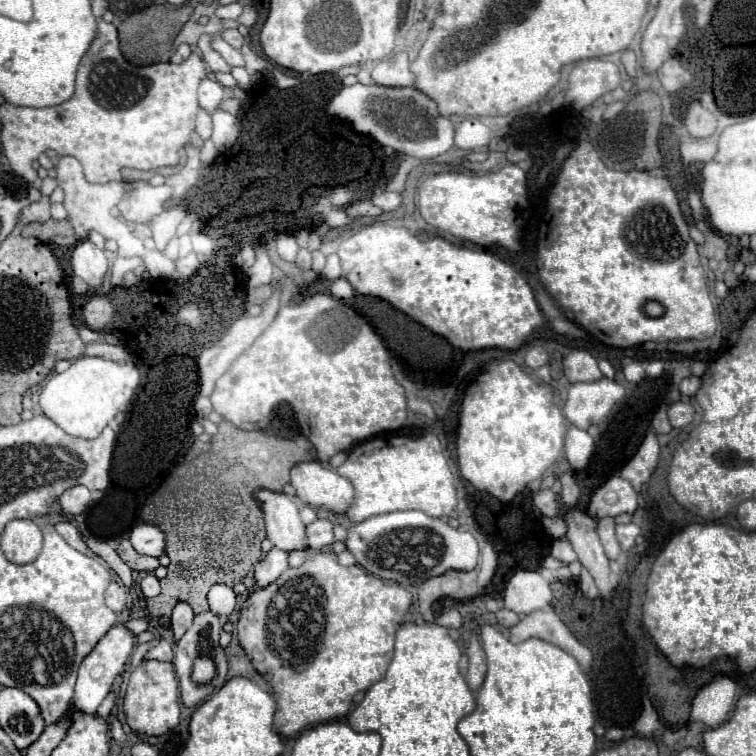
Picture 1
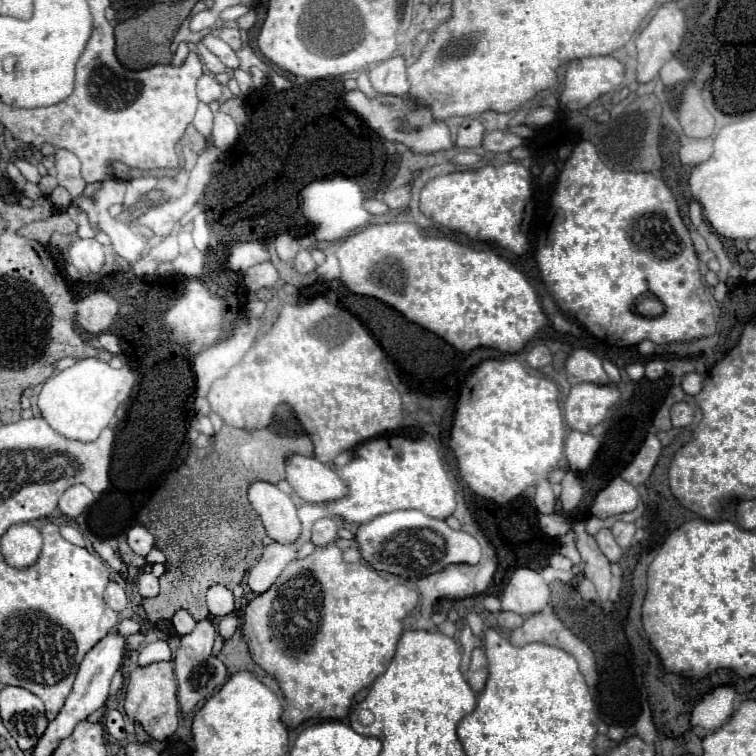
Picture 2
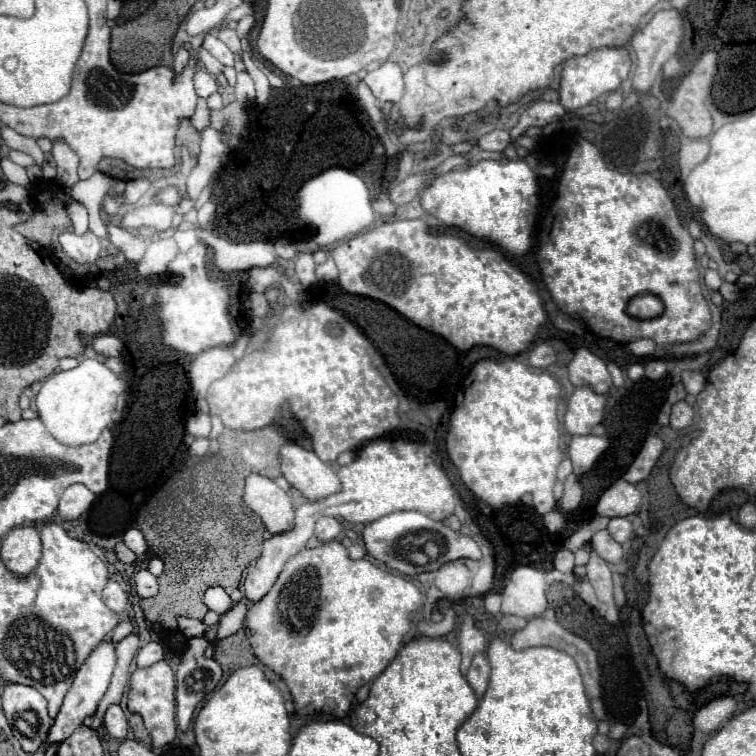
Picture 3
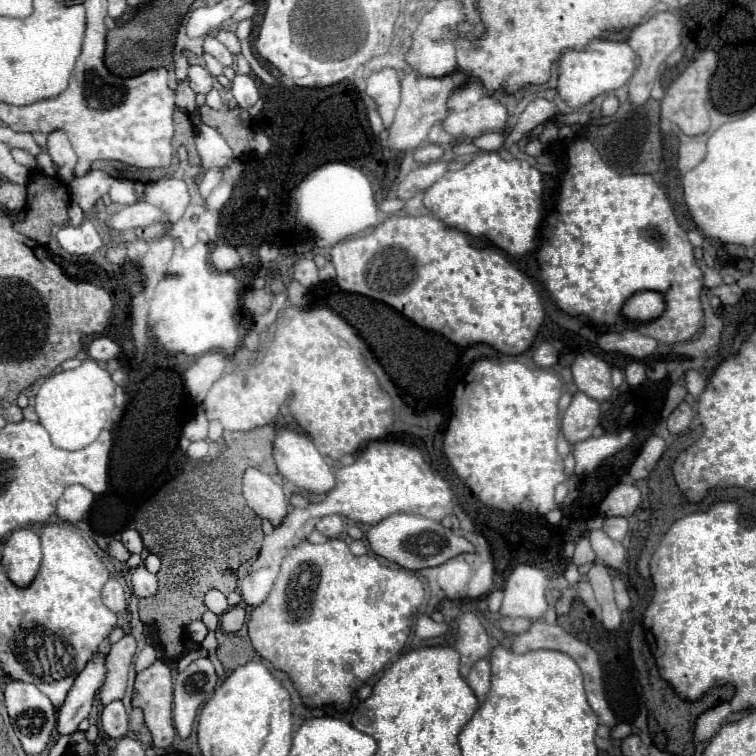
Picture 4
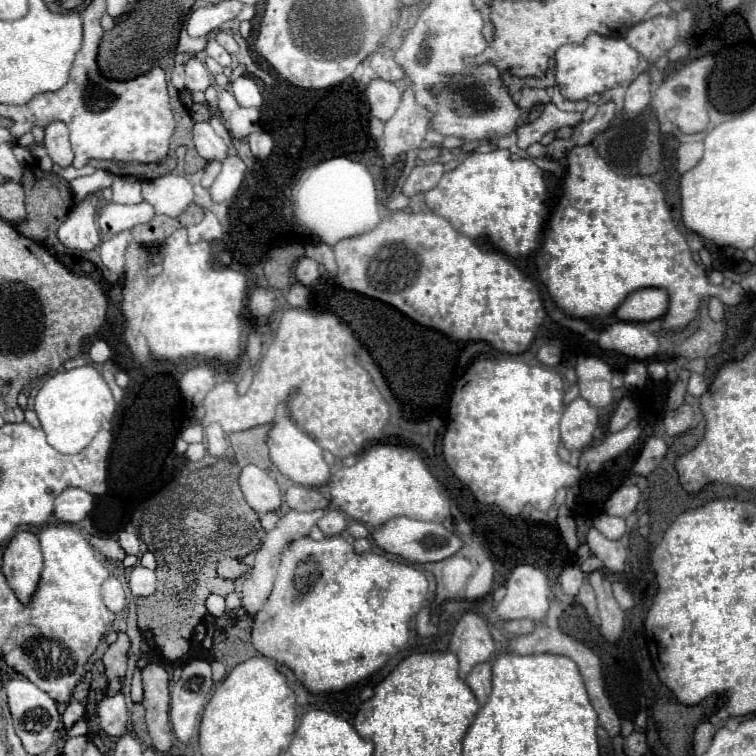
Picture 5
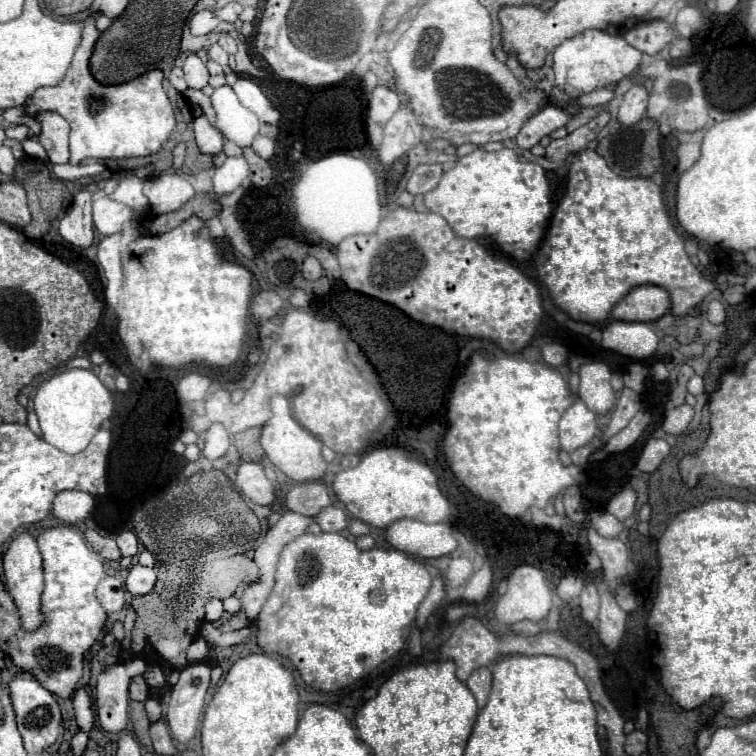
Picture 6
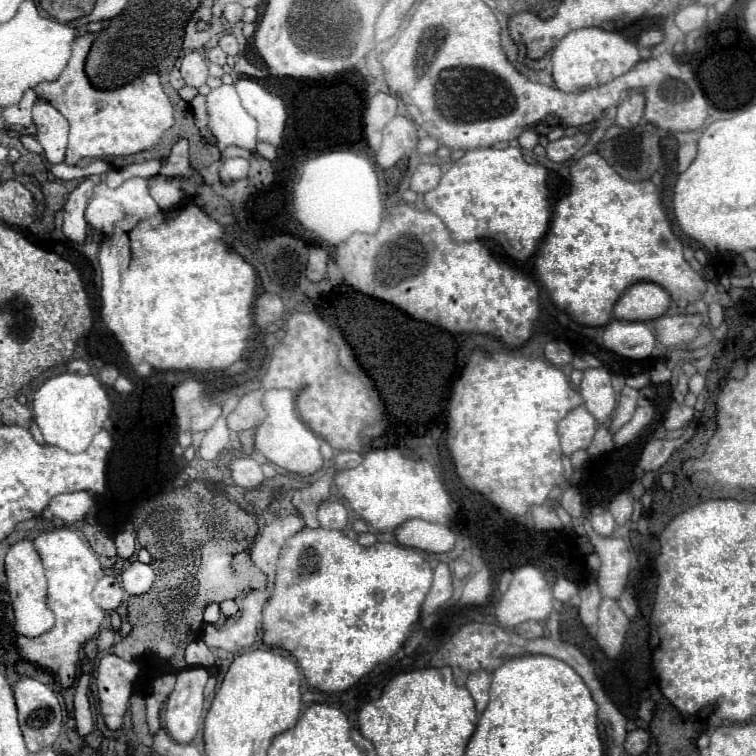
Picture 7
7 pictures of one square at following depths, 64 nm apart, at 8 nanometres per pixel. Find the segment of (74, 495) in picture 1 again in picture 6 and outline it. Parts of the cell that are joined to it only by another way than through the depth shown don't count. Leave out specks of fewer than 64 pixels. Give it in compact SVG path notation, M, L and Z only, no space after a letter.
M64 490L54 498L52 514L66 524L78 524L92 512L92 508L94 508L94 498L88 492Z

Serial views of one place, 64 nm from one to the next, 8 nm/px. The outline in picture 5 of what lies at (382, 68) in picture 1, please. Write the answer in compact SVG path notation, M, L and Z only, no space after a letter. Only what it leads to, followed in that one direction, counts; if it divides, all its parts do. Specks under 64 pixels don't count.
M382 78L372 80L364 94L370 102L372 116L380 118L382 122L388 122L394 116L398 104L400 104L400 96L402 96L400 86L396 82L382 80Z

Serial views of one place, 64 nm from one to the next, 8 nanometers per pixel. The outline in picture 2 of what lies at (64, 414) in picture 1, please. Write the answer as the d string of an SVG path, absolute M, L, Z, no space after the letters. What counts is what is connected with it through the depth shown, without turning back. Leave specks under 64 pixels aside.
M88 340L86 342L86 356L84 358L62 358L56 362L56 370L52 372L52 376L48 376L44 382L40 384L34 384L30 388L26 388L20 396L20 408L22 408L22 414L26 410L32 412L30 418L34 416L42 416L48 420L48 424L60 432L62 436L68 436L70 440L80 440L80 442L92 442L100 436L102 430L106 428L112 428L114 430L114 442L115 442L115 429L121 421L123 421L127 414L120 417L121 419L112 419L114 418L114 412L127 404L130 400L130 397L133 394L133 390L138 384L138 375L137 373L130 368L128 364L124 364L122 368L112 368L109 361L115 356L121 356L125 358L124 354L112 354L100 347L98 340Z

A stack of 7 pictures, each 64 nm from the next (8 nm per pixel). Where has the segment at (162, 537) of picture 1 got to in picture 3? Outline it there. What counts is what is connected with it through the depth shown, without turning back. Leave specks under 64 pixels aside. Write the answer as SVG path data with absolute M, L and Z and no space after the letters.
M138 528L126 530L126 534L124 534L124 544L126 544L136 556L142 556L142 554L148 552L146 538L144 538L144 534L142 534Z

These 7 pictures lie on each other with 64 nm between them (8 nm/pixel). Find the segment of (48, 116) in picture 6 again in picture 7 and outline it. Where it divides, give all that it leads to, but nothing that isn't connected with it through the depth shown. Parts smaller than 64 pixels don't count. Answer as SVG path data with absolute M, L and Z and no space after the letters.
M36 100L32 116L38 128L36 138L44 148L46 160L50 164L64 162L68 146L68 120L56 108L52 108L48 102L42 100Z

